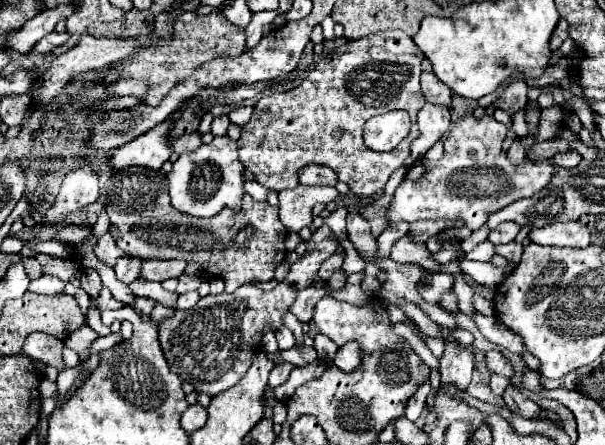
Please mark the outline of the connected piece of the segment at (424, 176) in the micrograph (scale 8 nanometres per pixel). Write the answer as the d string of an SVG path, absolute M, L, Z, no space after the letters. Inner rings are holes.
M492 115L482 119L464 117L456 121L448 133L448 143L444 143L444 157L436 163L418 163L408 171L402 185L396 189L392 207L388 211L388 221L398 225L400 221L414 223L418 219L462 219L466 227L480 229L492 211L502 209L518 199L532 197L544 189L552 177L554 165L550 161L524 161L522 165L512 165L502 153L502 141L506 139L508 127L498 123ZM444 169L444 185L442 181Z

